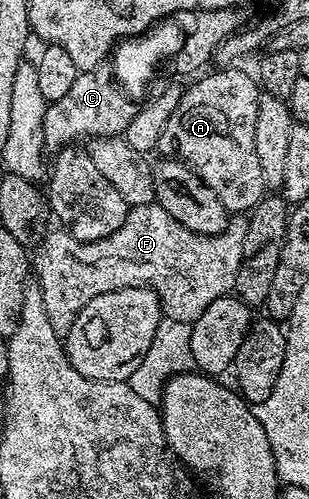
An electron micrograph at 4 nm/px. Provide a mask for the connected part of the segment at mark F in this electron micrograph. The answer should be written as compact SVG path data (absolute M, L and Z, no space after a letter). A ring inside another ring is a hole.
M149 202L144 206L133 206L128 209L125 220L117 232L108 238L82 242L77 240L66 228L58 228L43 238L39 246L39 255L33 258L33 274L43 293L45 312L49 316L49 324L53 324L53 332L66 336L69 328L73 328L73 320L97 296L110 290L119 290L123 286L142 286L149 284L159 295L159 303L166 317L194 324L213 304L213 300L226 298L235 290L238 269L243 260L243 241L245 240L248 219L235 216L228 221L226 230L221 234L198 234L174 219L161 205Z

